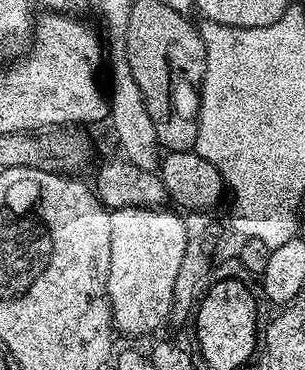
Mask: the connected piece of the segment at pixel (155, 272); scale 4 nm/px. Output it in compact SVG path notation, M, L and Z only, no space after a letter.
M121 208L111 210L109 229L113 231L109 240L109 300L111 301L111 320L116 331L139 338L151 334L164 321L171 317L173 286L177 284L177 271L181 260L185 260L185 224L174 209Z

